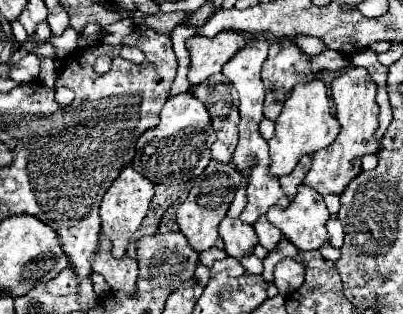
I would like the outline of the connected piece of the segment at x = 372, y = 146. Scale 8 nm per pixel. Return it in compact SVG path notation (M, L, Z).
M348 67L332 81L332 101L336 119L340 123L340 133L336 141L312 155L312 167L304 179L304 185L316 189L320 195L342 195L346 185L362 171L360 159L368 153L378 153L380 141L374 137L378 129L378 103L376 103L376 83L370 79L368 71L362 67Z

